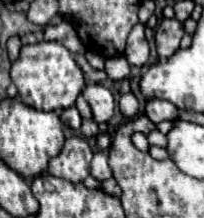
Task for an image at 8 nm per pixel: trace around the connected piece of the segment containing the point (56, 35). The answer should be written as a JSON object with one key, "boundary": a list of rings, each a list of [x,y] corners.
{"boundary":[[[61,21],[59,25],[47,25],[45,27],[45,41],[63,43],[73,55],[83,55],[85,53],[85,47],[79,41],[77,31],[69,23],[65,23],[65,21]]]}

